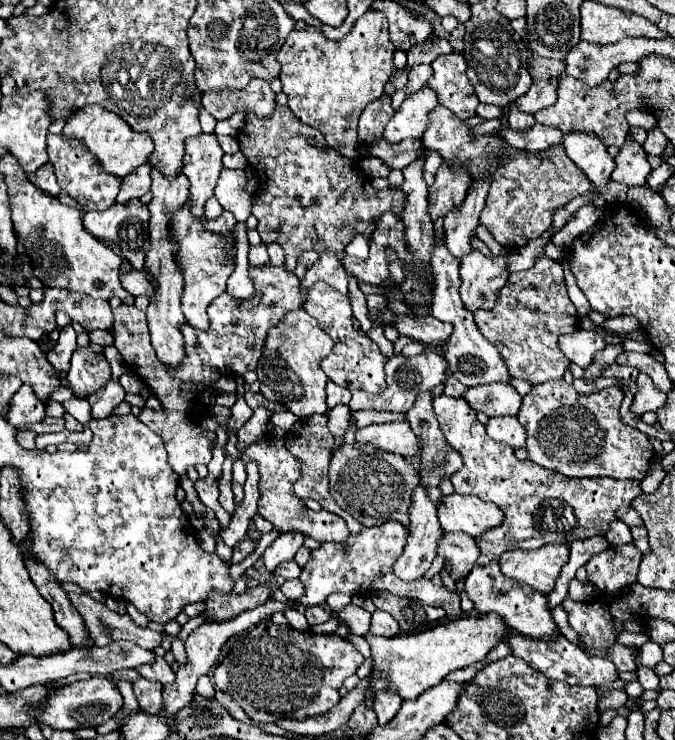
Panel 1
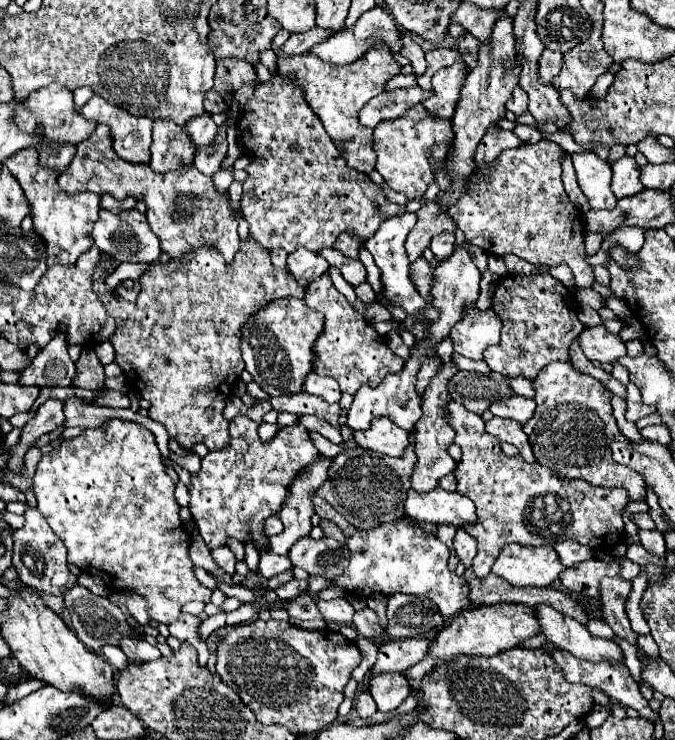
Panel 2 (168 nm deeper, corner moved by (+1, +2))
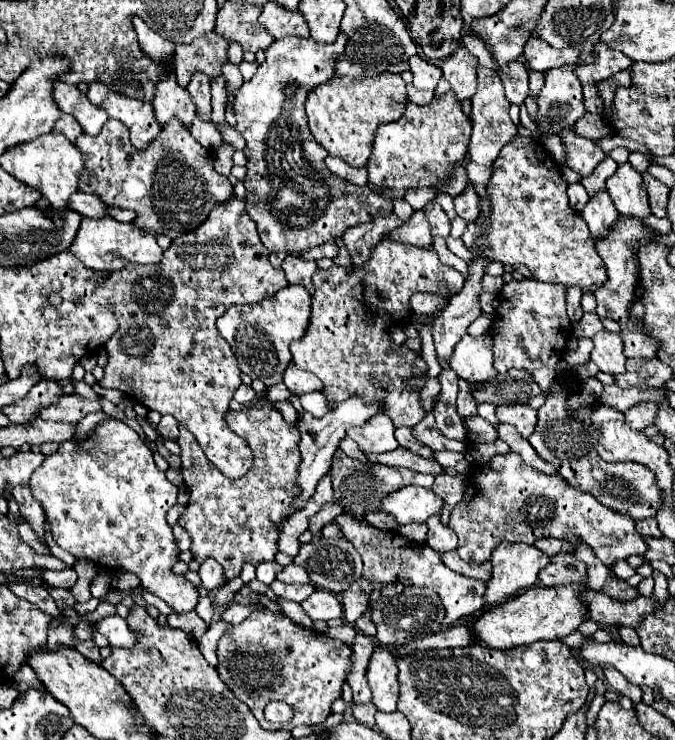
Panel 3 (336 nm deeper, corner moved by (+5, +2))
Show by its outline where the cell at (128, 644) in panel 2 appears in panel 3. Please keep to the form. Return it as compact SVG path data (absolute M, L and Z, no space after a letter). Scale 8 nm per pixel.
M111 615L99 621L99 633L103 633L109 639L111 647L131 647L135 645L135 633L131 633L125 619Z

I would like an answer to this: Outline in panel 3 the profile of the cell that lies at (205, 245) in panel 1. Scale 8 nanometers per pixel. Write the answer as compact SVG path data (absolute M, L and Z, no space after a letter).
M109 119L95 137L85 133L79 135L75 147L85 157L79 191L99 195L111 207L137 211L133 223L153 237L165 235L175 239L195 231L207 221L215 205L233 197L229 179L213 169L211 151L203 149L179 119L171 119L145 151L133 149L129 143L129 129L117 119Z

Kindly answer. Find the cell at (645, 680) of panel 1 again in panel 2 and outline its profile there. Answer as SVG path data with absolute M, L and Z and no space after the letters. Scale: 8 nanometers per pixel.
M605 577L599 583L599 603L601 603L601 613L607 621L607 625L611 625L611 629L627 639L631 645L635 645L637 635L631 631L629 625L629 617L625 613L625 601L627 595L631 593L631 581L625 581L621 577Z

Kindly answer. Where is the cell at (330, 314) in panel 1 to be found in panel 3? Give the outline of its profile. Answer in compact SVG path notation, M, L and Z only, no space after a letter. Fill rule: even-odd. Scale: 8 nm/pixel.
M383 239L377 245L377 249L373 249L371 261L363 269L355 267L353 275L347 275L345 269L337 265L333 265L327 271L319 269L313 275L315 293L311 303L311 325L305 337L291 343L293 363L305 371L315 373L325 383L323 393L327 395L327 399L341 403L351 395L359 395L365 401L381 401L385 405L385 413L391 417L395 427L415 427L425 417L425 411L419 405L419 393L409 391L403 385L403 381L405 377L411 377L415 371L423 371L425 363L417 359L413 351L395 345L387 329L393 323L401 323L411 315L409 297L413 293L435 293L437 289L447 289L449 293L457 293L463 287L463 283L465 283L463 275L457 269L443 265L435 249L423 249L417 245L389 241L389 239ZM383 313L389 317L385 325L383 325Z

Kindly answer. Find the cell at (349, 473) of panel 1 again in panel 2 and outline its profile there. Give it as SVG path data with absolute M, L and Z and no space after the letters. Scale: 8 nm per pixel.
M415 431L409 433L410 446L399 459L377 455L361 447L339 453L331 463L327 483L323 483L315 495L331 503L351 525L359 529L371 529L381 523L405 517L403 497L407 497L407 487L411 487L411 475L417 463L414 435Z

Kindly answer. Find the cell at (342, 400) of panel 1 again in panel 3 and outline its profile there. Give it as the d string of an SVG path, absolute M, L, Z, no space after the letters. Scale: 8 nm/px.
M291 363L285 371L283 383L297 395L305 395L305 393L313 393L313 391L323 391L323 383L313 375L307 373L303 369L299 369L295 363Z

